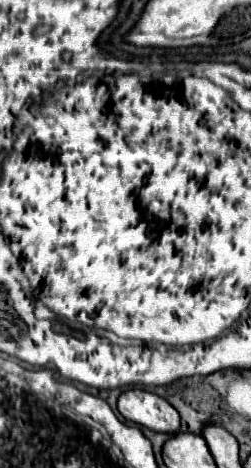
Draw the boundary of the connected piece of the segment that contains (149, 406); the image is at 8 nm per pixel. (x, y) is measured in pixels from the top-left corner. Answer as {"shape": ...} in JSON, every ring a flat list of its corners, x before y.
{"shape":[[127,389,117,399,119,413,137,425,149,427,151,431,173,433,179,429,181,419,171,403,163,397,145,389]]}

